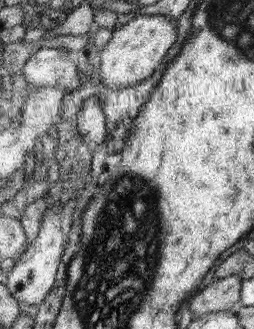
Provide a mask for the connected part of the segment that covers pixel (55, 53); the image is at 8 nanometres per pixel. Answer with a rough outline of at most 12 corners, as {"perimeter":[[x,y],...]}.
{"perimeter":[[39,48],[21,73],[36,88],[73,91],[75,54]]}

